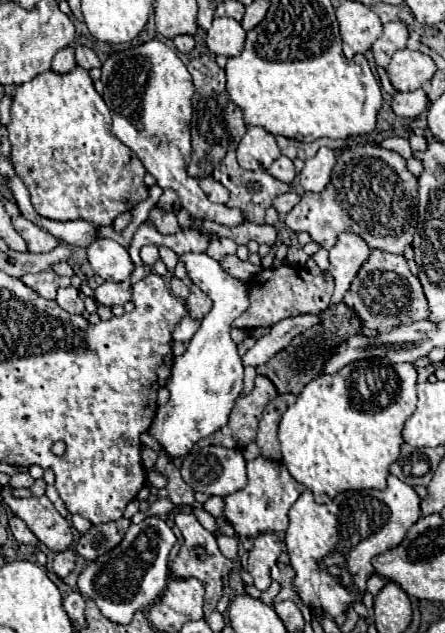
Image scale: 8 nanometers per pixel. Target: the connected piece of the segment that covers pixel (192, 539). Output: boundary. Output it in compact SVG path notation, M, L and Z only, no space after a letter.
M181 510L175 518L175 526L181 530L183 538L185 538L185 544L181 546L179 550L179 556L175 558L173 566L171 566L171 576L173 580L179 580L179 578L197 578L203 586L205 586L205 614L211 614L215 610L215 604L219 602L221 598L221 590L223 590L223 582L221 582L221 576L223 574L229 574L229 570L233 568L233 562L227 560L219 548L217 548L217 540L211 532L207 532L199 520L195 518L195 514L191 510Z

